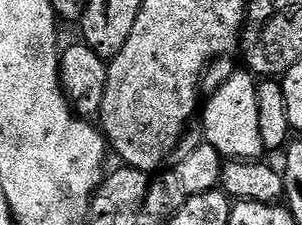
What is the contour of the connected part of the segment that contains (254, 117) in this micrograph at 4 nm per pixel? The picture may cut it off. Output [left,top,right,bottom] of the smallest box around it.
[199,57,266,161]

